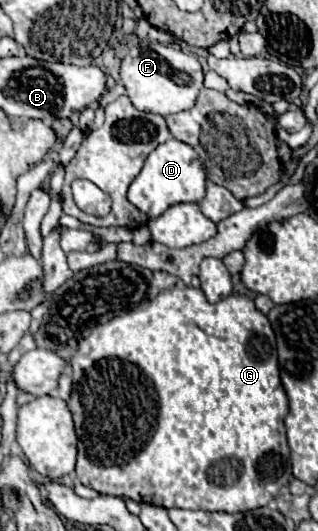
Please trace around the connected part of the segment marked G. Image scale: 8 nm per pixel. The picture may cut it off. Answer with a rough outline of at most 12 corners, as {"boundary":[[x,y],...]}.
{"boundary":[[172,287],[72,355],[76,475],[242,513],[292,479],[276,335]]}

